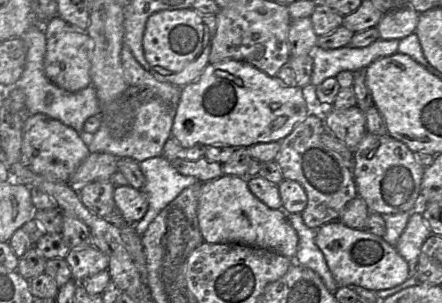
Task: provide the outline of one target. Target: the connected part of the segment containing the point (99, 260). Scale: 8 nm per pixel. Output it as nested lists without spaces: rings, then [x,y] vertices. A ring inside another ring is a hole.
[[[93,246],[73,248],[65,260],[70,266],[73,279],[78,283],[87,277],[108,270],[109,266],[108,256]]]

